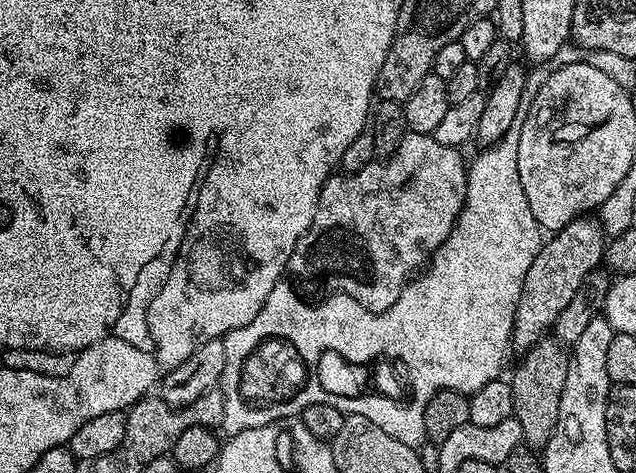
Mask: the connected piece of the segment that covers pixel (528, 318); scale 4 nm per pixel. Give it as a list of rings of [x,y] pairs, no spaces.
[[[582,216],[567,223],[550,237],[553,238],[550,242],[548,239],[542,245],[535,260],[531,260],[531,268],[527,268],[513,321],[512,345],[516,349],[518,346],[518,351],[530,350],[540,338],[552,331],[555,320],[559,320],[559,312],[563,312],[575,292],[581,290],[585,277],[602,265],[607,239],[600,221],[593,219],[592,222],[591,219],[592,217]]]

